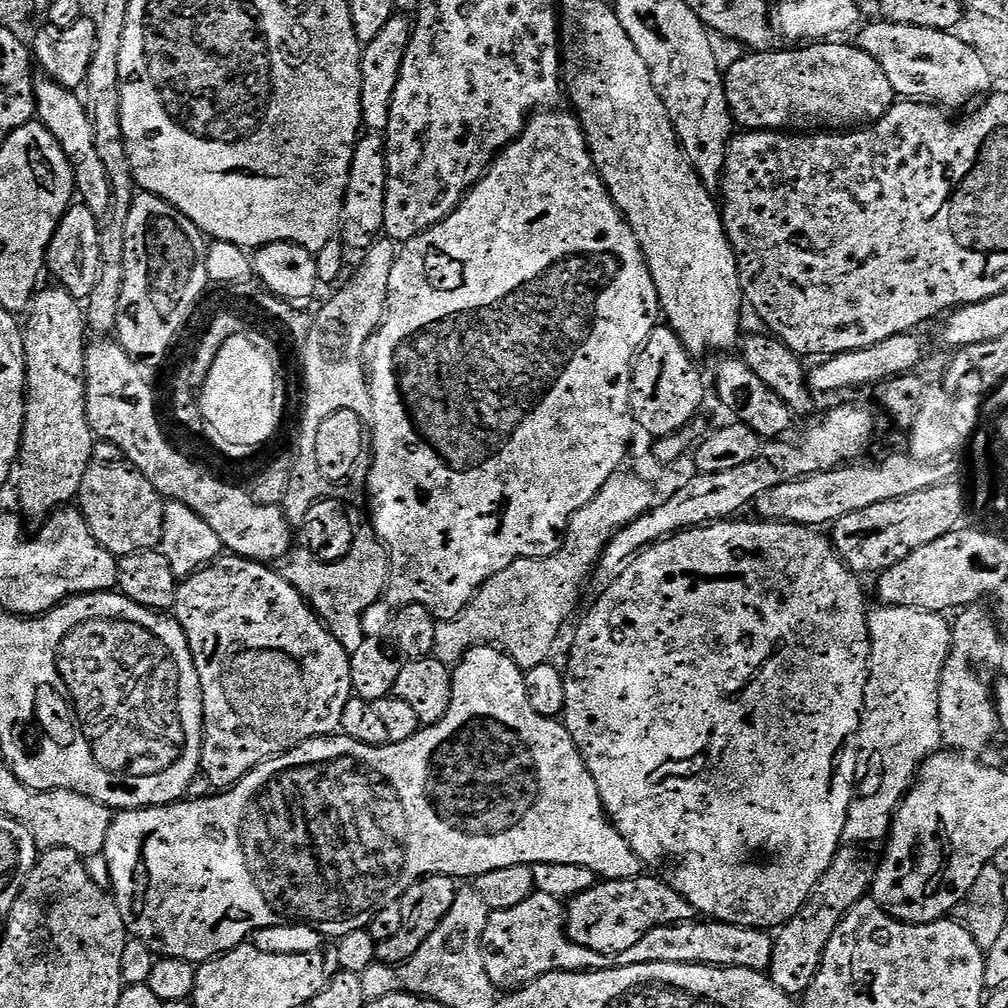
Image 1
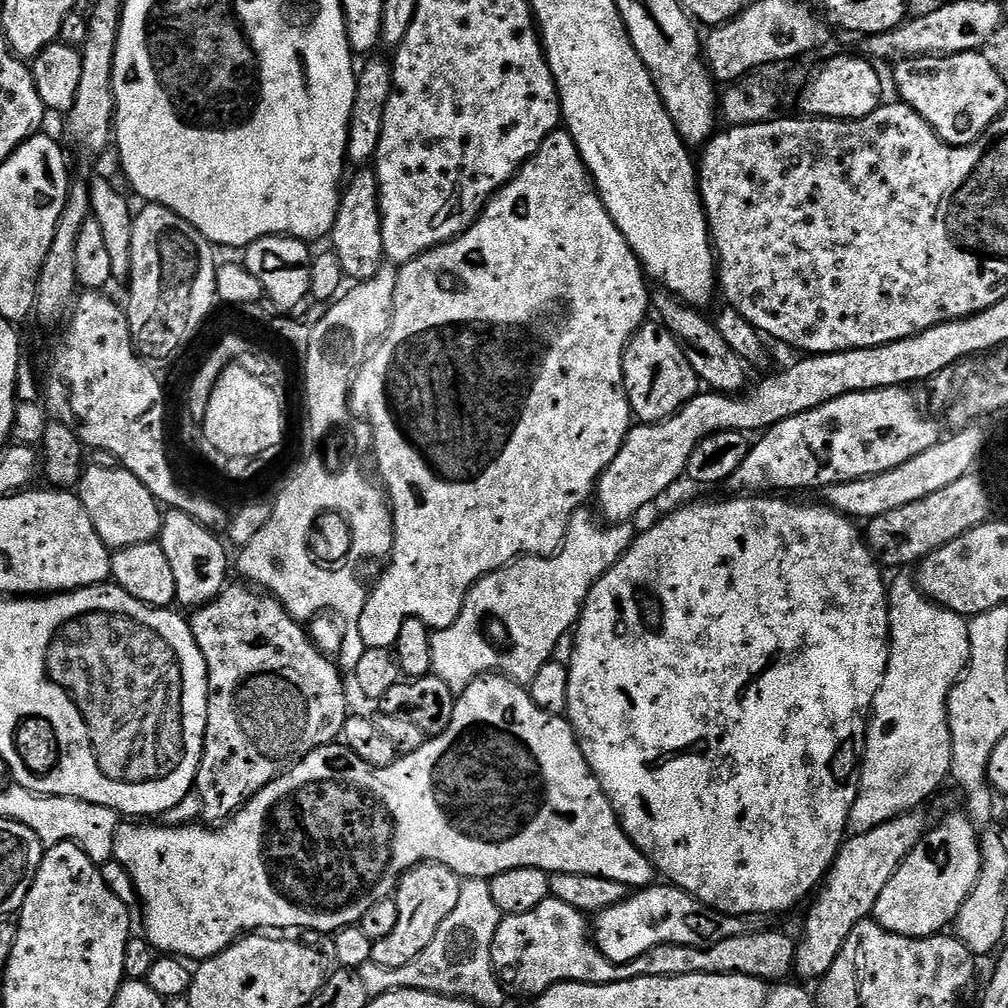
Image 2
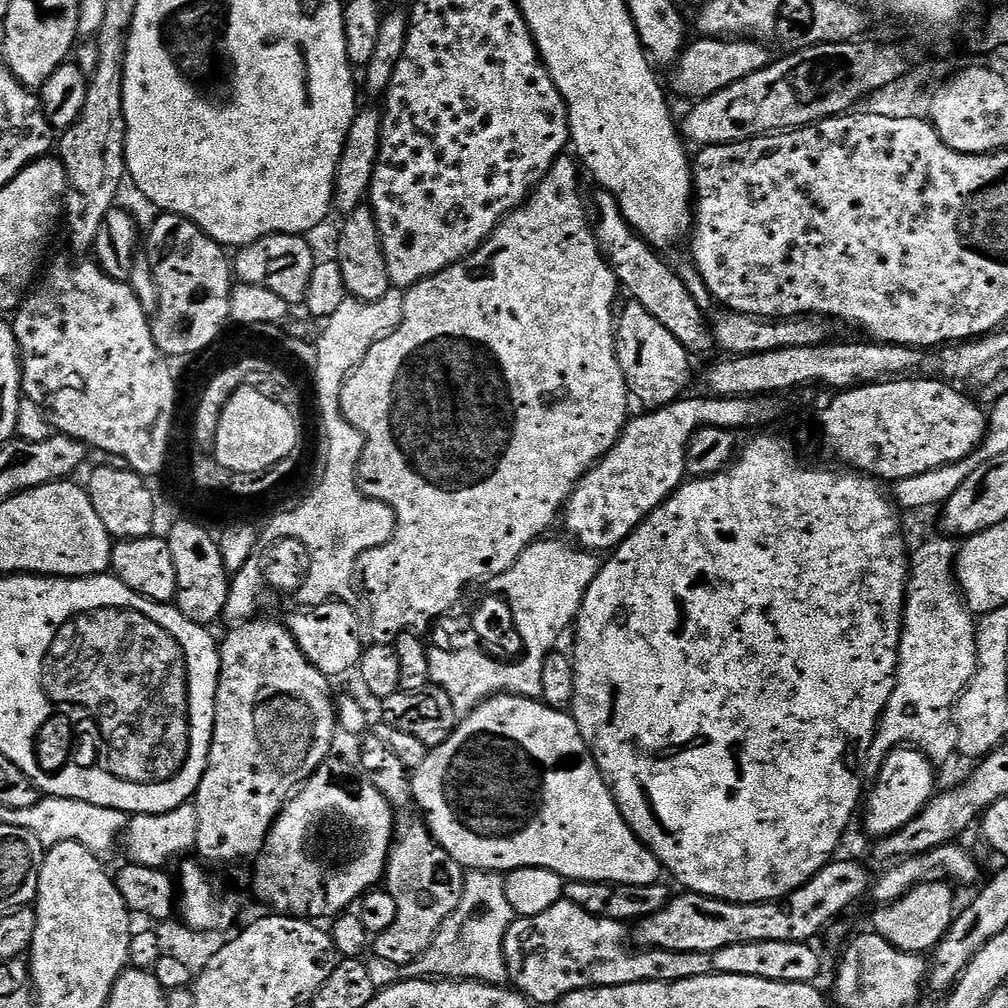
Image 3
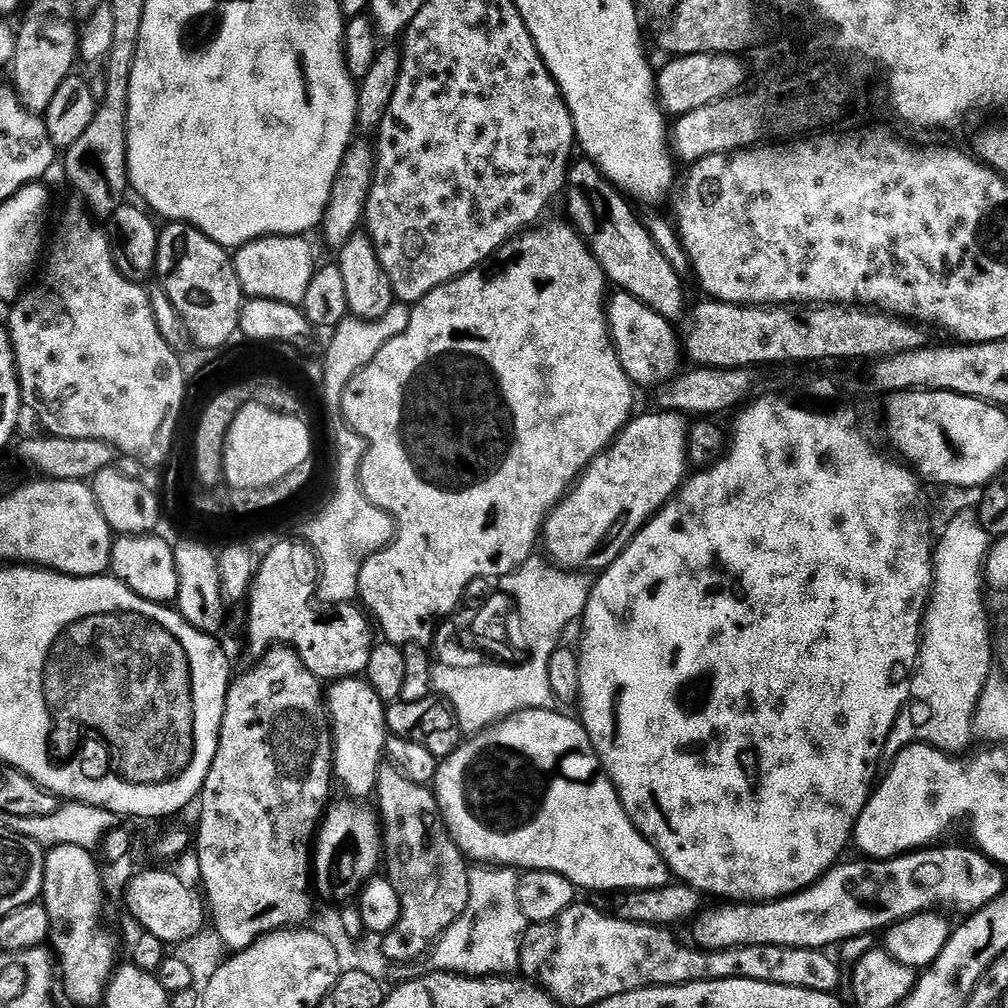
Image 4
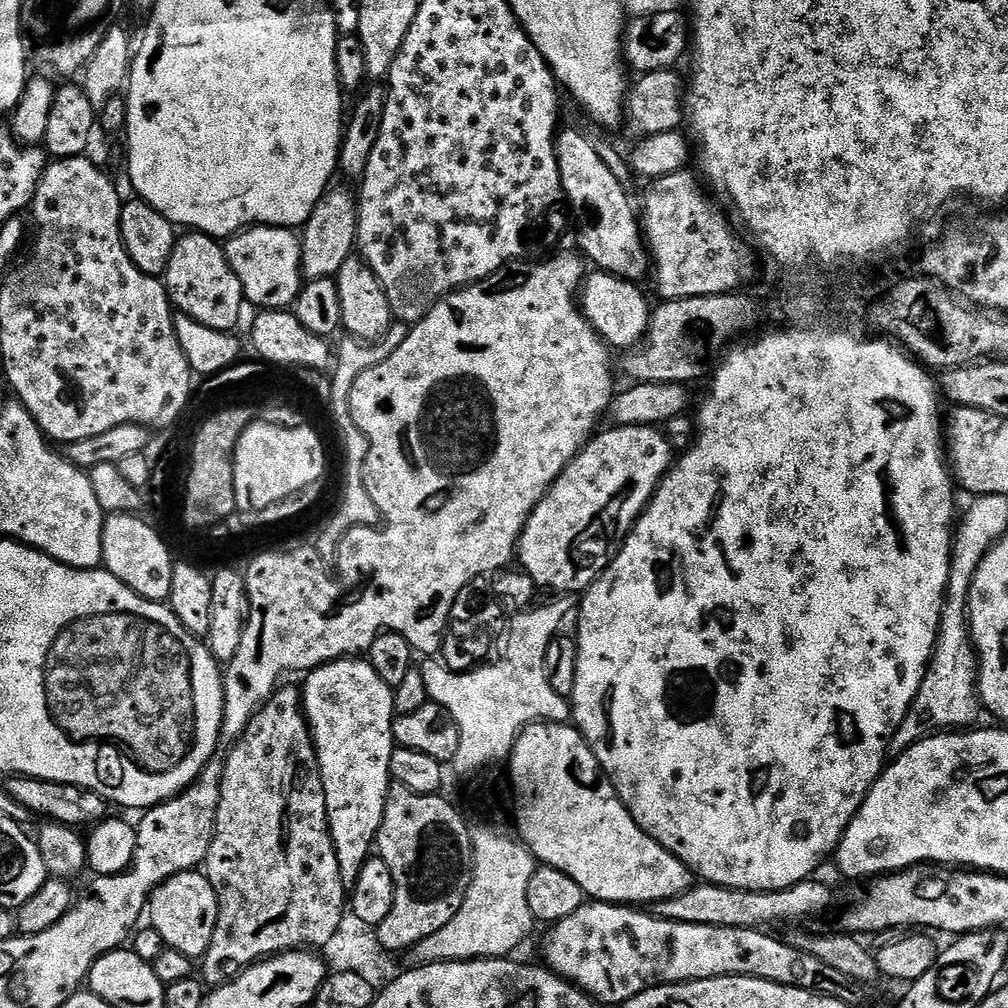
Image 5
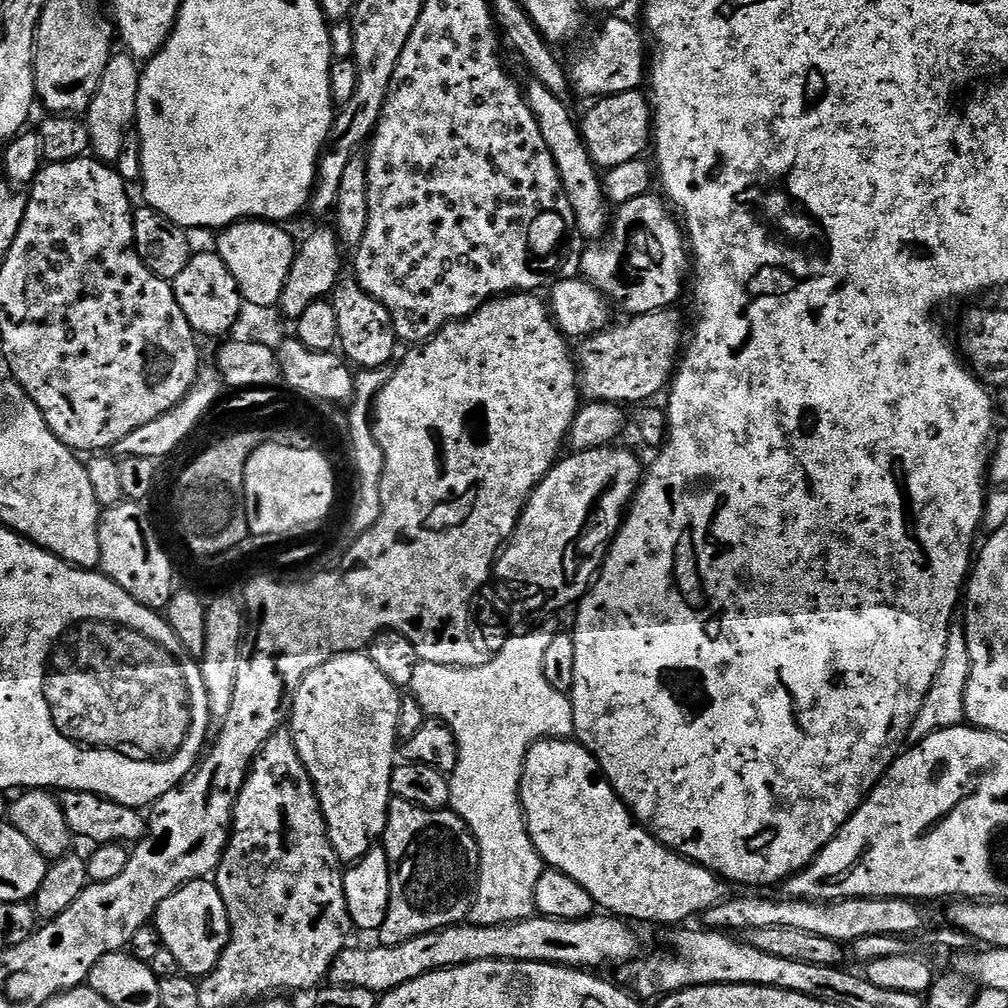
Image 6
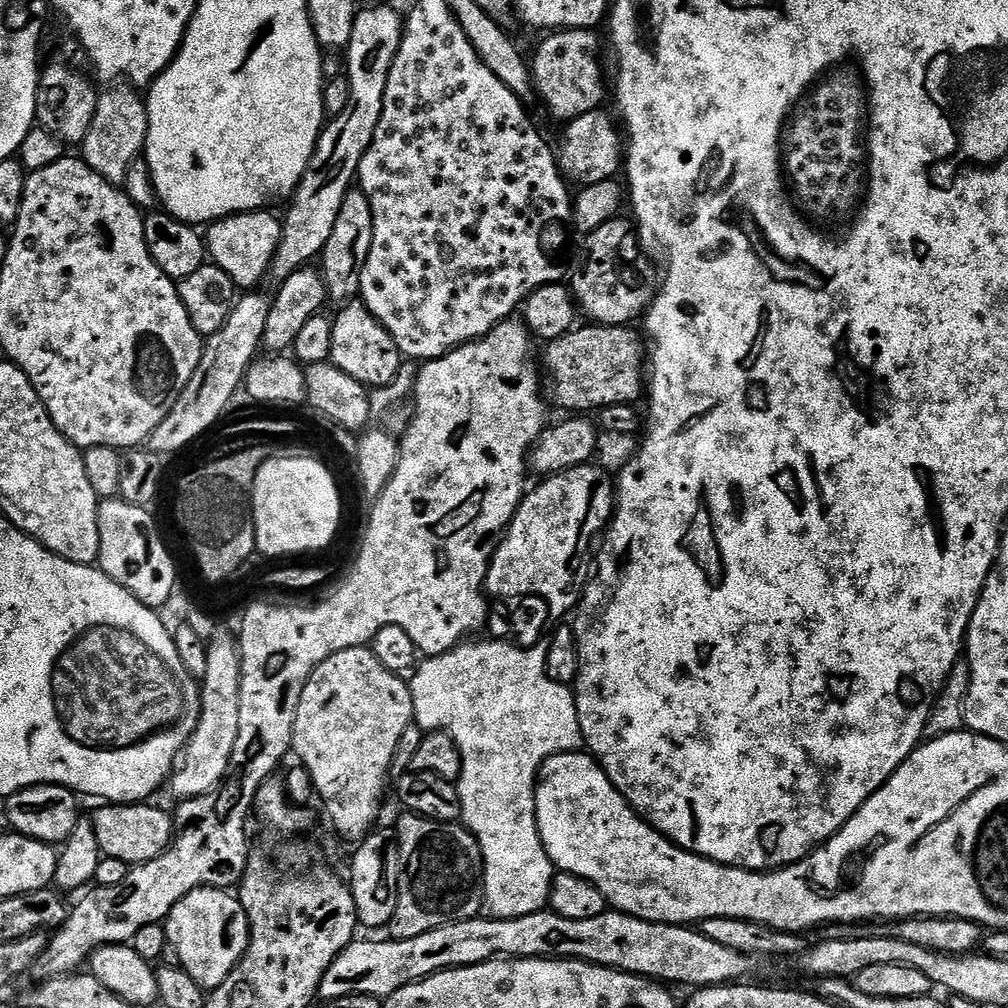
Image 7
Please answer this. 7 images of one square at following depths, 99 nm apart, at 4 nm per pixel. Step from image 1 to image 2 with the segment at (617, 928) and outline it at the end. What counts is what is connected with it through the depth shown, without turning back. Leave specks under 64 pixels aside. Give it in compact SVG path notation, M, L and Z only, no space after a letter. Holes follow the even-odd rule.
M668 882L633 891L618 906L595 913L594 939L598 950L610 962L629 964L642 954L654 951L663 944L698 946L709 948L711 944L726 938L738 938L746 931L746 920L742 916L727 916L694 899L689 892Z

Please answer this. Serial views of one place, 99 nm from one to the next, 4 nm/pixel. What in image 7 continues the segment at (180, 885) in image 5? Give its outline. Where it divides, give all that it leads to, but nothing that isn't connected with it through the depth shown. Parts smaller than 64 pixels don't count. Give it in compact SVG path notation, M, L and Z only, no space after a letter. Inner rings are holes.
M195 888L190 894L186 894L186 898L182 898L173 906L166 921L167 943L178 954L180 959L179 967L186 970L186 974L190 974L190 978L194 978L194 982L198 982L198 986L205 990L211 990L222 986L222 982L226 982L226 978L234 970L234 966L244 956L244 951L248 948L248 919L242 910L239 899L231 891L222 888Z

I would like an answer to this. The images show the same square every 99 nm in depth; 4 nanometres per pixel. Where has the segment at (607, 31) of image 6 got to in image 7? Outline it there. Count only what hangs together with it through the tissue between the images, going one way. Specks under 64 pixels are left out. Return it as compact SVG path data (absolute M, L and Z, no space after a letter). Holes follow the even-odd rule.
M562 28L556 31L553 31L551 34L545 35L548 36L540 45L536 48L536 53L533 56L530 56L530 67L532 70L532 86L535 92L535 95L540 96L540 100L544 103L544 108L553 116L554 119L560 120L559 122L567 122L573 120L574 118L582 118L582 114L587 112L597 111L601 107L600 104L604 100L604 80L600 77L600 40L596 37L597 33L591 28Z

